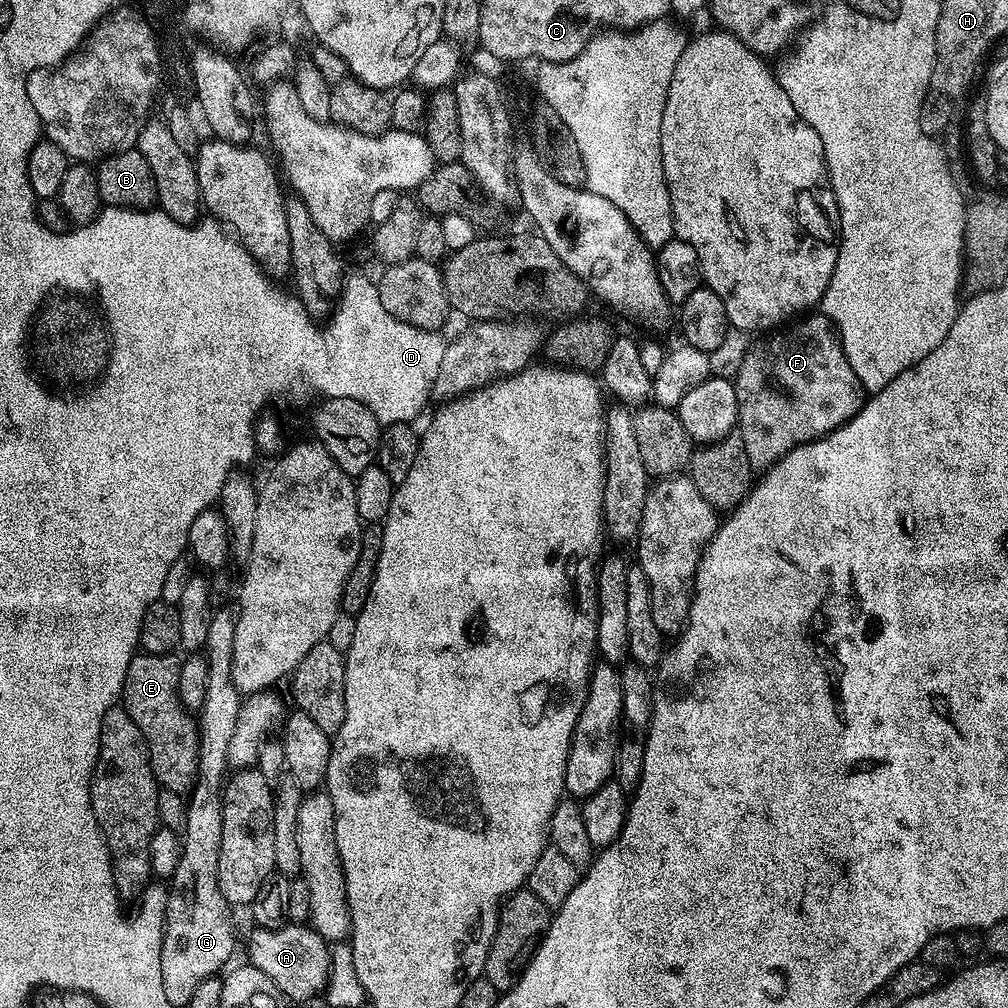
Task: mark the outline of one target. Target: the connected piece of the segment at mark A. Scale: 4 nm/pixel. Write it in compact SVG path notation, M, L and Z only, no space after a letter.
M288 922L283 928L253 927L251 931L248 936L247 960L251 967L262 970L262 974L266 974L266 978L270 978L270 982L274 982L274 986L278 986L280 993L289 1001L308 1000L311 996L321 995L328 980L331 953L329 943L323 940L314 929L304 924Z

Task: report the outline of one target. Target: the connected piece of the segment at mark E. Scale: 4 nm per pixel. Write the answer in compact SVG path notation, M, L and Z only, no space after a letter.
M141 651L132 657L126 670L126 682L122 693L122 706L130 718L134 718L134 726L142 730L142 738L148 747L148 761L157 785L165 792L187 793L196 782L196 766L198 764L198 724L179 700L178 680L181 661L167 652Z

